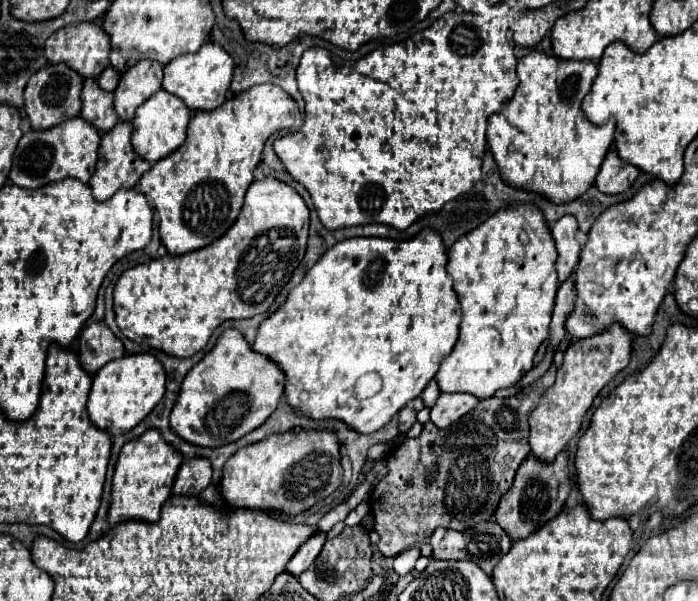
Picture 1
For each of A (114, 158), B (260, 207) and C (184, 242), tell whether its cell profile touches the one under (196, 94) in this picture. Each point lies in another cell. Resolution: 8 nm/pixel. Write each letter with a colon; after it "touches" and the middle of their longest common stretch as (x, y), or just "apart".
A: apart
B: apart
C: touches (211, 109)

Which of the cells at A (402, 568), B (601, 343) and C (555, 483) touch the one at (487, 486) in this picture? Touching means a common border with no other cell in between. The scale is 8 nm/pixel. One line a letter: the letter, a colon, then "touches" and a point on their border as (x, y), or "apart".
A: touches (406, 549)
B: touches (534, 408)
C: touches (511, 484)

